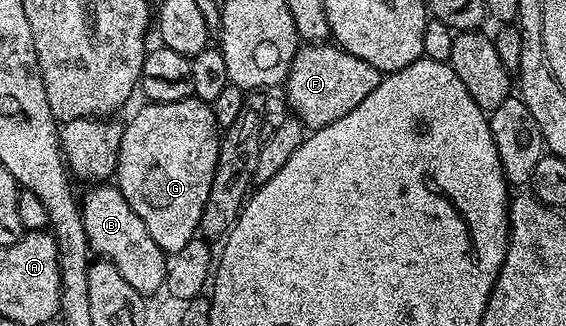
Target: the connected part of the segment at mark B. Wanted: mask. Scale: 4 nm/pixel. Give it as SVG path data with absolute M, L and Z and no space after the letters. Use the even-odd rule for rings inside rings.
M95 185L88 191L91 192L87 196L82 196L81 210L92 252L117 265L117 269L121 269L121 277L125 277L125 281L129 281L139 295L150 297L162 290L165 287L169 255L161 249L161 245L157 245L157 241L153 241L149 229L145 229L145 221L133 213L118 186Z

